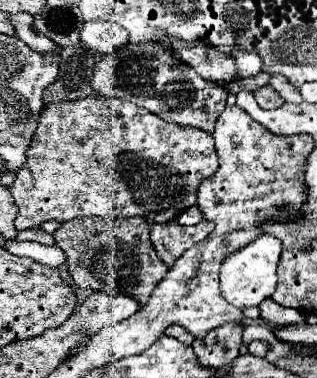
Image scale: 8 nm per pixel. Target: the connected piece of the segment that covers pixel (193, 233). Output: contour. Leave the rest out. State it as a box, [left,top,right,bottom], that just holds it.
[151,219,215,267]

